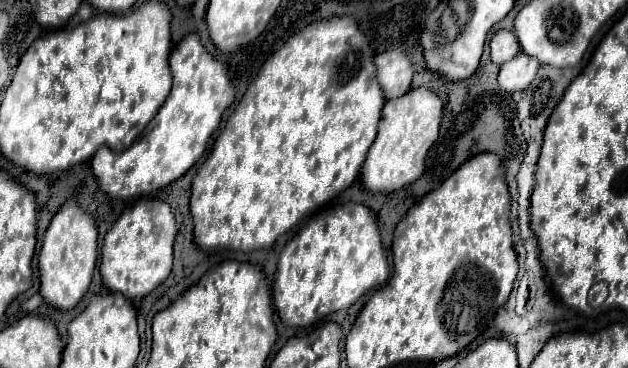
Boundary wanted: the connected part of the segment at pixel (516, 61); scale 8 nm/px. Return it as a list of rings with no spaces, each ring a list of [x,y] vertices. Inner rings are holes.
[[[520,51],[514,59],[510,59],[500,67],[500,75],[498,75],[500,89],[506,93],[524,91],[534,81],[538,67],[540,63],[536,57],[530,57]]]

